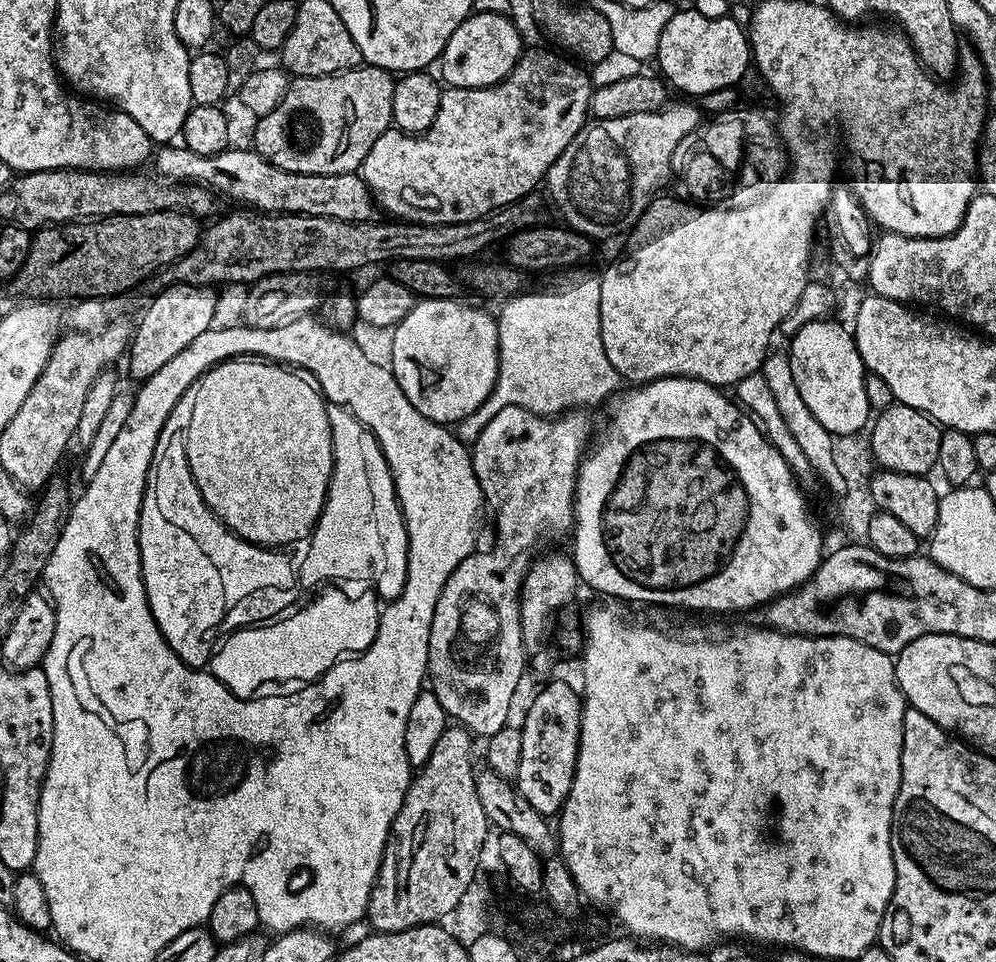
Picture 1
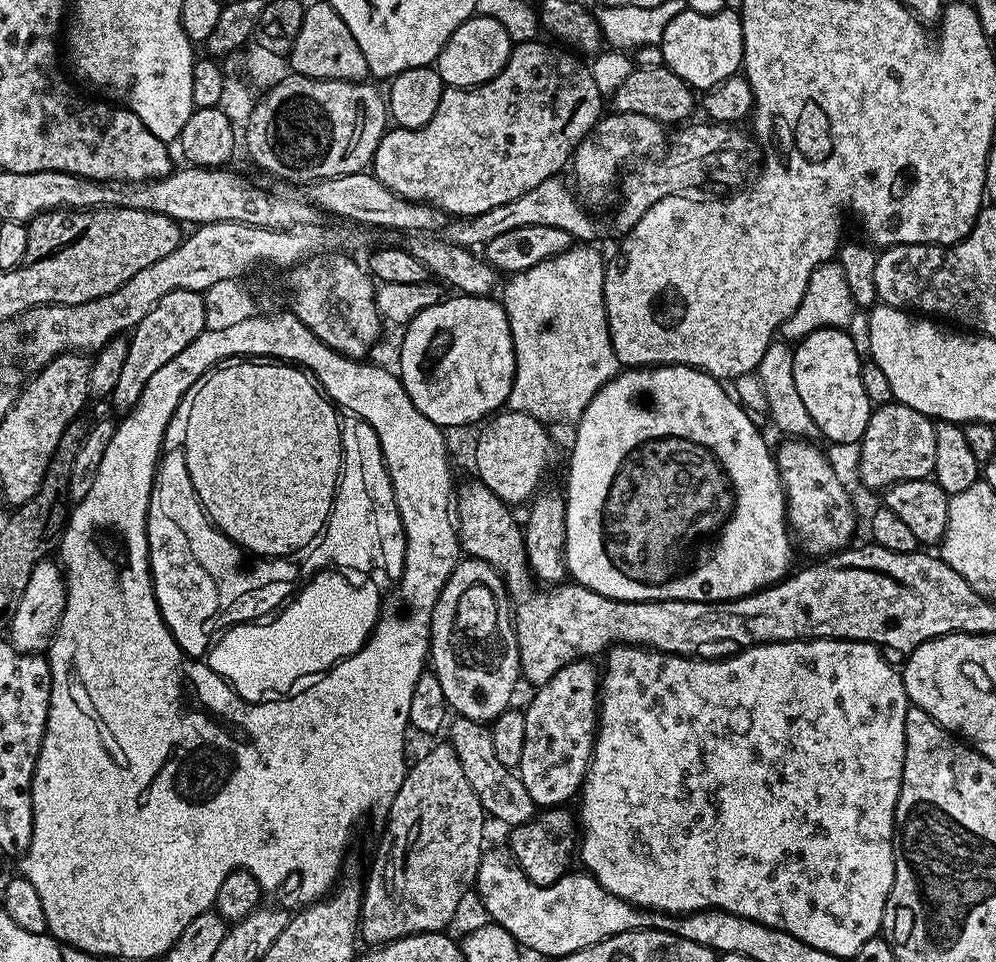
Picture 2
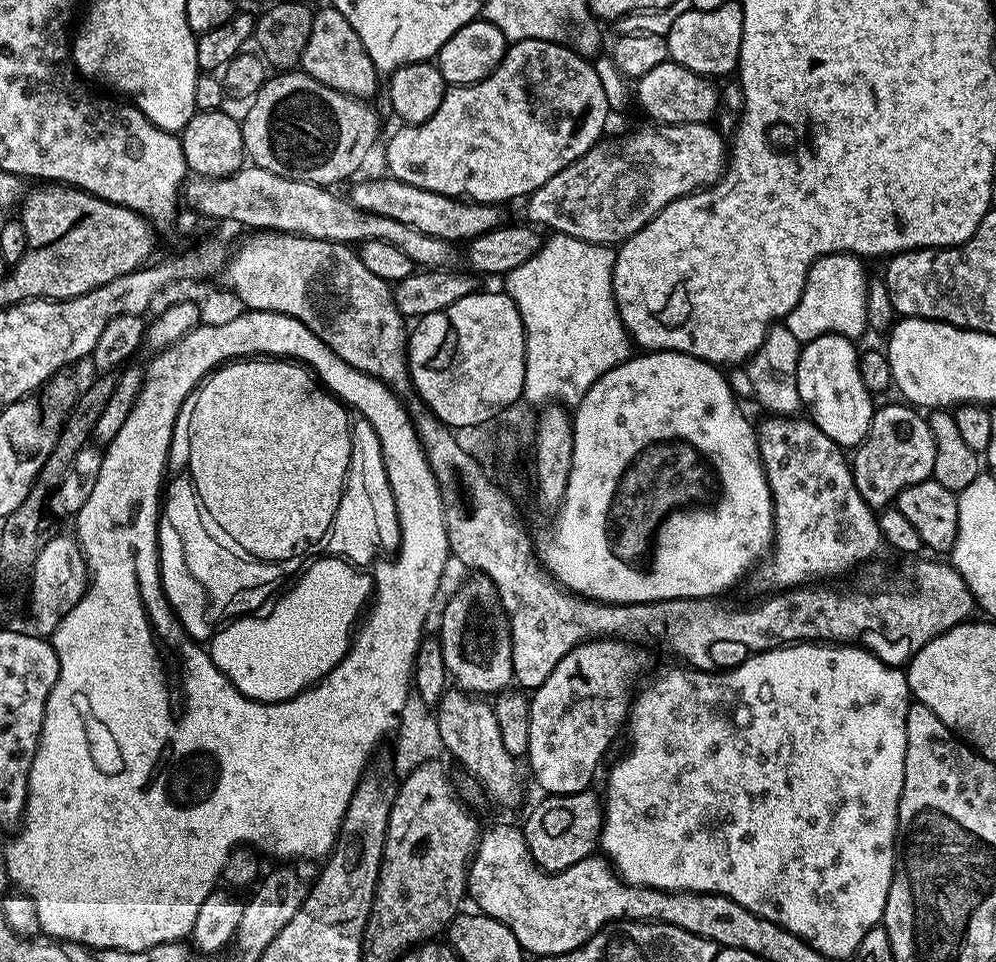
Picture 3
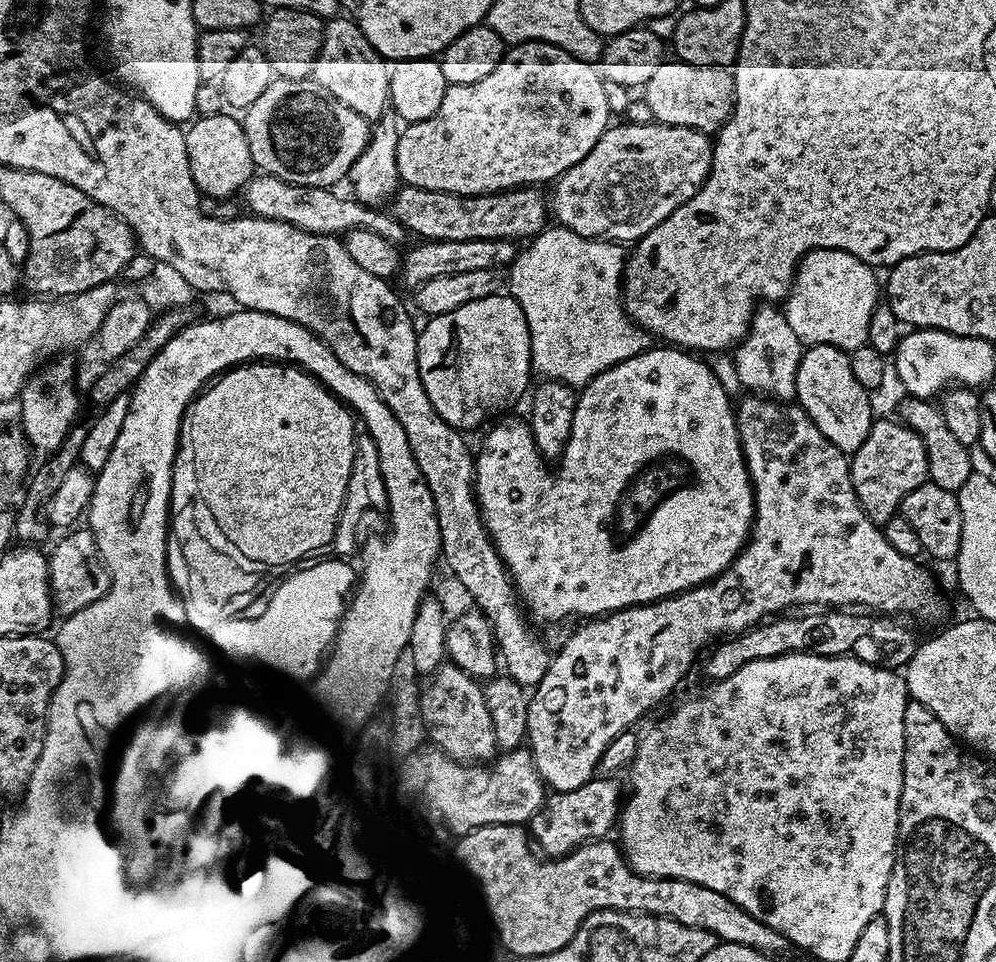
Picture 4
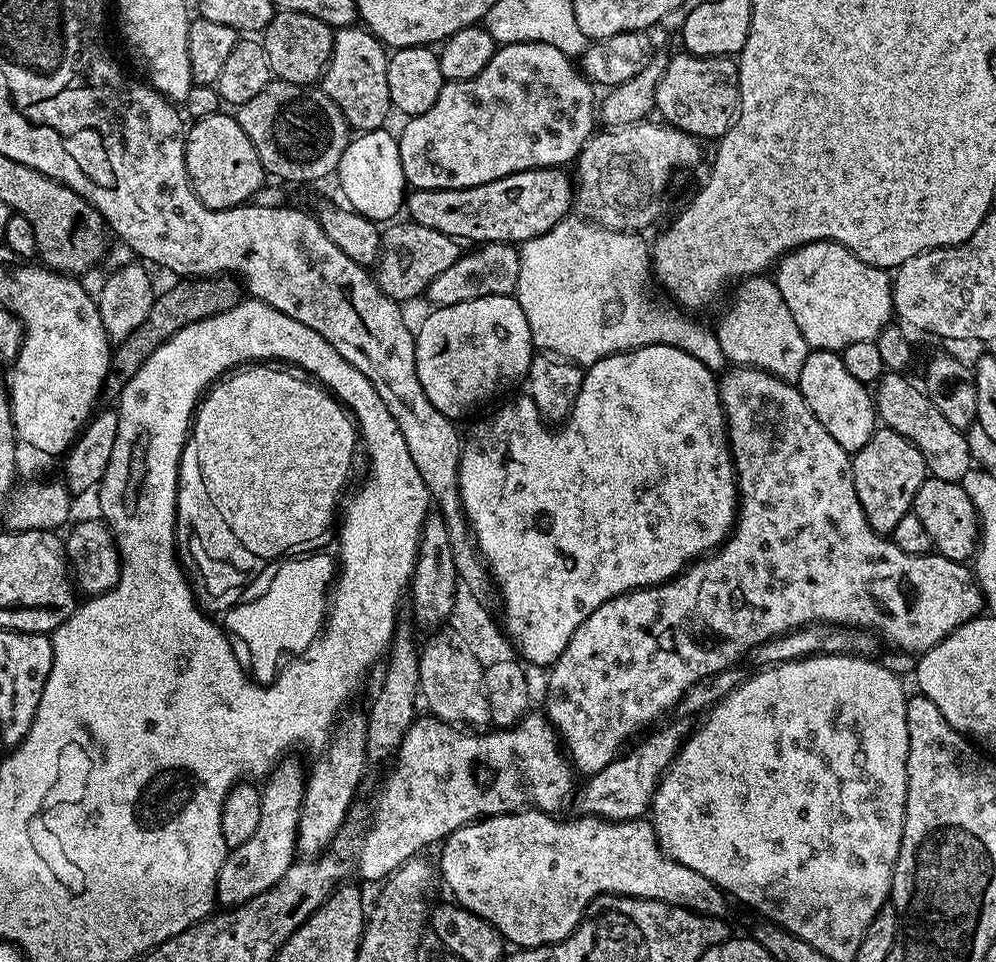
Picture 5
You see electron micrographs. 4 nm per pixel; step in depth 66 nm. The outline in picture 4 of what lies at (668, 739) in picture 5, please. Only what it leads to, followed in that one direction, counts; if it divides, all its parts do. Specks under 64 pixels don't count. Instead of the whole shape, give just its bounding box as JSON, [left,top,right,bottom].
[530,774,622,858]

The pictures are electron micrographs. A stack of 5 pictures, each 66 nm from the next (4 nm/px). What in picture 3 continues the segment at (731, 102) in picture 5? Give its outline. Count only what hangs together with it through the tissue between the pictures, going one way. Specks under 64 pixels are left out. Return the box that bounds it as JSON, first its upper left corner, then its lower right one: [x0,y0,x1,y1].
[634,58,720,125]

